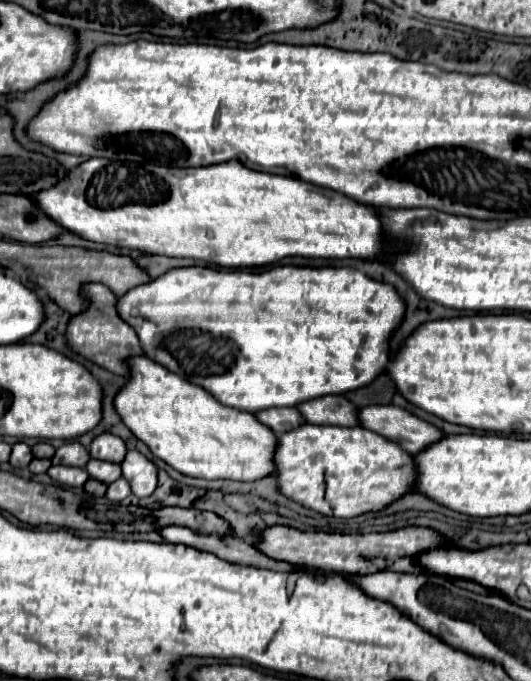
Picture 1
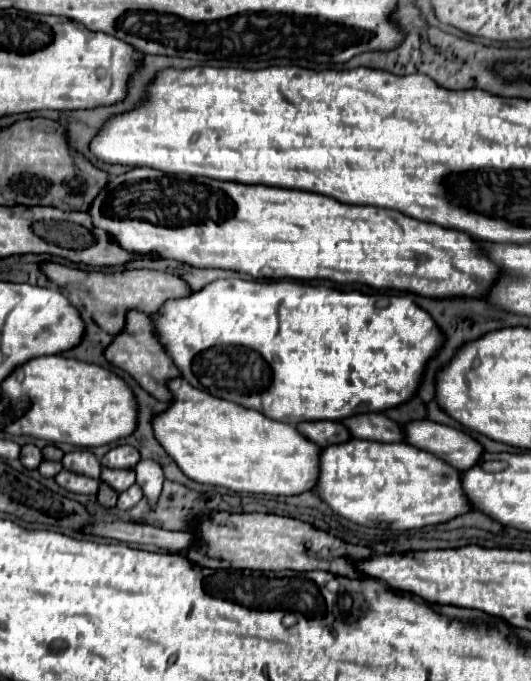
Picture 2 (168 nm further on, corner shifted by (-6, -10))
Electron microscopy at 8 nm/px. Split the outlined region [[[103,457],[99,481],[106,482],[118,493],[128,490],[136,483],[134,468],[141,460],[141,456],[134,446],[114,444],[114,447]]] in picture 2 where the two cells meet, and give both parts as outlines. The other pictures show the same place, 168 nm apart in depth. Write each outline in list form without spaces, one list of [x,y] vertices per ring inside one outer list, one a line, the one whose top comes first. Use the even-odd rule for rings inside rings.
[[[114,444],[114,447],[103,456],[102,467],[110,469],[134,469],[141,456],[134,446]]]
[[[103,467],[99,481],[106,482],[113,490],[121,493],[136,483],[136,474],[134,469],[110,469]]]

